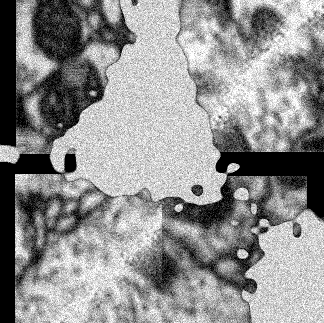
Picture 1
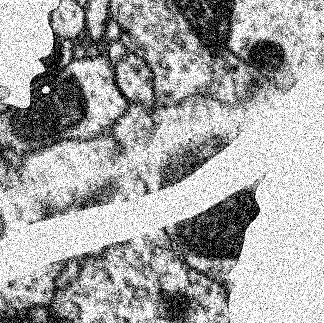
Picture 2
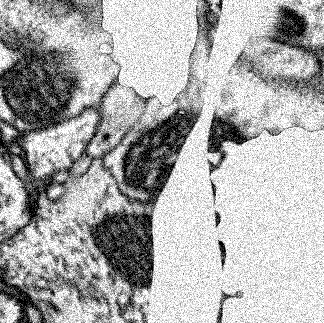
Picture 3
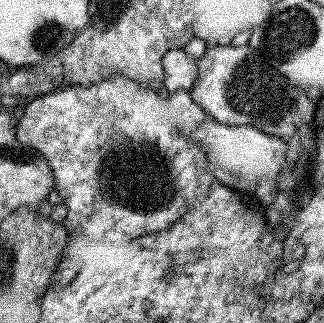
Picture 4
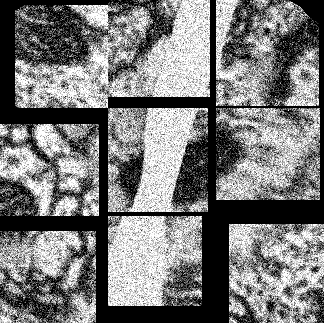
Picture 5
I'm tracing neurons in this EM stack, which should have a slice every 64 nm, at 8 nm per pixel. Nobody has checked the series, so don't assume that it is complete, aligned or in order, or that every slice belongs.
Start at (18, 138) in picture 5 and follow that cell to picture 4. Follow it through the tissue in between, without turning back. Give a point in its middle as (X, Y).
(195, 48)

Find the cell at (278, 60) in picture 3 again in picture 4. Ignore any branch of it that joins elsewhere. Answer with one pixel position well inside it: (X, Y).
(21, 83)

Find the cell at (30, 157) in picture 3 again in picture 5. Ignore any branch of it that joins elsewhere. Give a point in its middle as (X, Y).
(61, 237)

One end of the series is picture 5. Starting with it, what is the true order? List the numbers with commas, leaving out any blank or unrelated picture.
5, 4, 2, 1, 3

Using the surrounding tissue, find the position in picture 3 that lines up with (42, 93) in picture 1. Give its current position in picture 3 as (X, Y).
(6, 89)

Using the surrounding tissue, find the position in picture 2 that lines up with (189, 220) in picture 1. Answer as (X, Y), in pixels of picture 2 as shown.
(226, 261)

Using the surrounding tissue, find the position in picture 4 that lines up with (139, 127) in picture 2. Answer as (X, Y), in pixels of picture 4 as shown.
(184, 114)

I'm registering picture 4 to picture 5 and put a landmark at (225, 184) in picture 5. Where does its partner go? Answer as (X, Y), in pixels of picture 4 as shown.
(139, 216)

